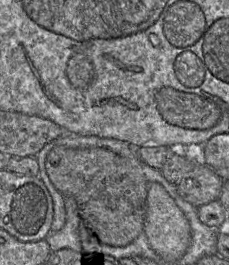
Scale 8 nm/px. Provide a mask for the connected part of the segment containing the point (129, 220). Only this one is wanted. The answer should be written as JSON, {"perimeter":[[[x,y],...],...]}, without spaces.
{"perimeter":[[[56,146],[48,154],[46,170],[63,197],[75,198],[88,235],[103,247],[125,247],[144,230],[150,182],[132,163],[105,148]]]}

